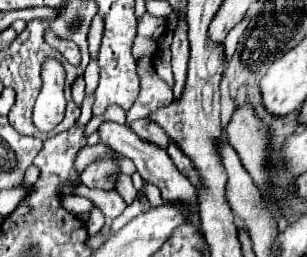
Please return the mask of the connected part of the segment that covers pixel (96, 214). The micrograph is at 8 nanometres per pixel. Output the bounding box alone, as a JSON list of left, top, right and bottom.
[87,207,105,236]

